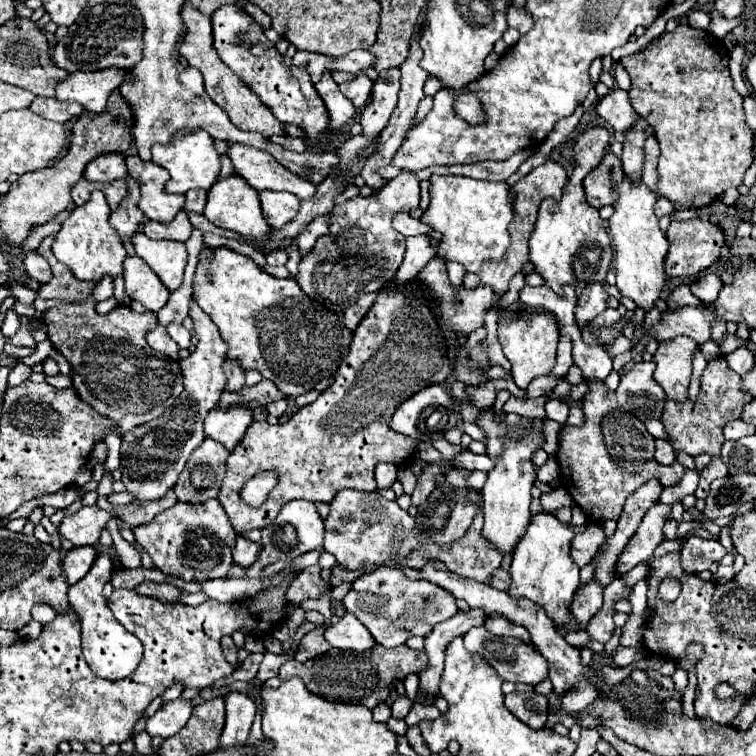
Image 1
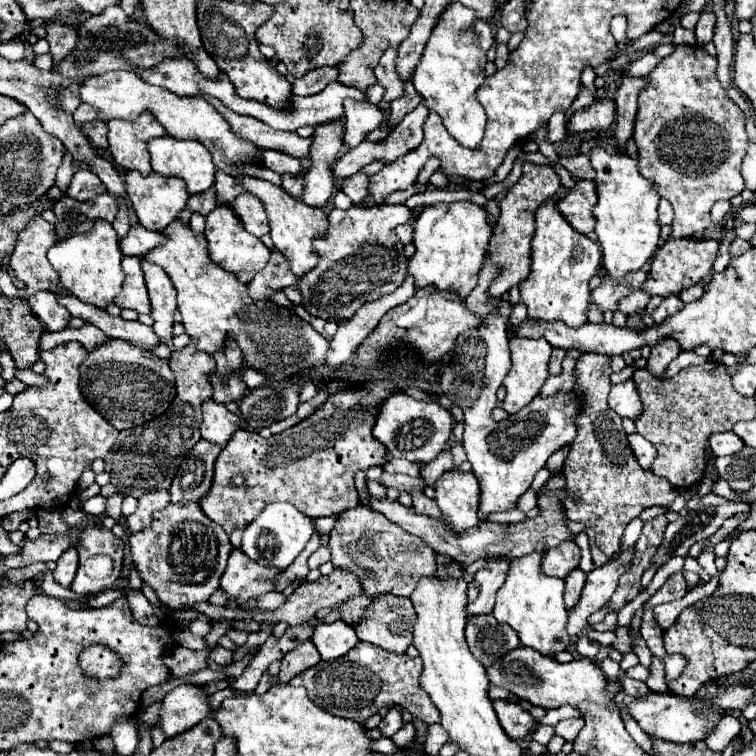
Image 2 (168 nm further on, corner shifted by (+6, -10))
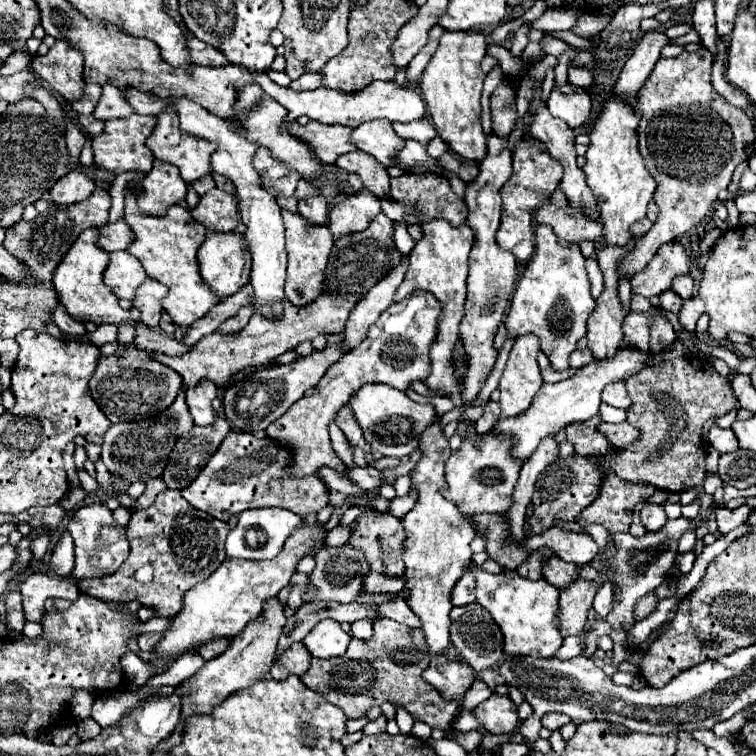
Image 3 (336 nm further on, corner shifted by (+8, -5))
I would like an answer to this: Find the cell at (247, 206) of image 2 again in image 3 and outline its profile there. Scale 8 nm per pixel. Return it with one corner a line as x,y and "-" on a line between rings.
218,187
204,193
190,213
194,221
214,233
228,233
240,223
240,217
236,217
236,197

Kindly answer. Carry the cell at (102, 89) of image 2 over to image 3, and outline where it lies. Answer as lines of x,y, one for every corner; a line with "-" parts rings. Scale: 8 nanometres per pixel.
136,89
124,91
128,103
134,107
136,113
140,115
158,115
164,111
168,103
176,103
178,117
180,117
180,127
196,137
204,137
210,141
218,143
216,153
212,153
212,171
228,177
236,191
238,199
238,213
242,223
246,225
244,239
248,243
248,249
252,253
252,277
250,285
254,287
254,307
258,313
270,319
282,319
284,315
284,283
286,283
286,247
284,247
284,223
280,215
280,207
272,193
266,189
260,189
260,175
256,169
252,169
252,157
256,153
256,145
248,145
240,137
240,133
232,133
228,129
226,119
218,119
216,115
208,113
206,109
200,109
200,105
192,101
160,101
158,97
152,97
150,93
140,93

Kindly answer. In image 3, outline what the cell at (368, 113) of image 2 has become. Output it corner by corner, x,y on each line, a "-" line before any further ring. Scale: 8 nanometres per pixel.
376,119
376,121
368,121
362,123
360,127
356,127
356,131
352,133
352,143
372,155
380,165
384,167
400,167
404,173
410,171
410,167
400,165
396,161
396,155
404,149
404,139
400,139
392,127
390,121
384,119

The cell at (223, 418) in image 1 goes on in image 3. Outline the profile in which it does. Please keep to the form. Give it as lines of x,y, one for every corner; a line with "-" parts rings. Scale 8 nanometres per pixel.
202,379
198,385
186,389
186,405
196,425
212,425
216,411
212,409
212,399
218,387
210,379

